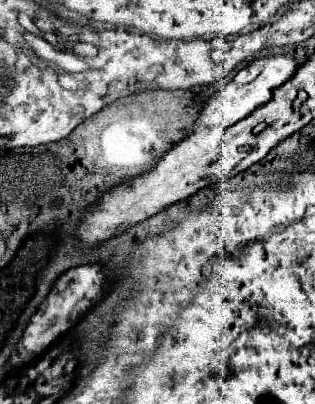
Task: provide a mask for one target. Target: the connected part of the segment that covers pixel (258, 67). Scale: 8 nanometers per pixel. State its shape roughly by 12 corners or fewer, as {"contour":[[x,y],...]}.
{"contour":[[289,55],[249,63],[199,111],[199,127],[235,125],[291,79]]}

